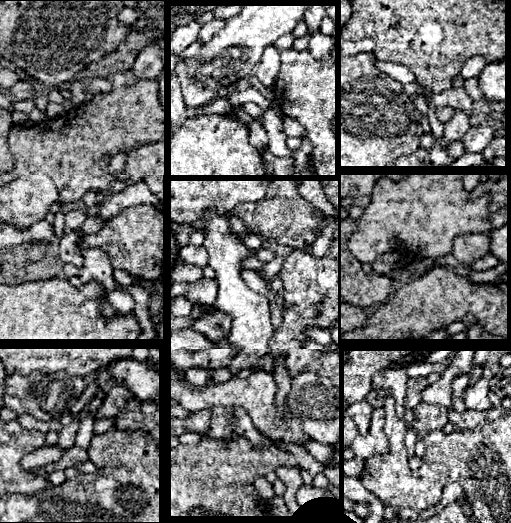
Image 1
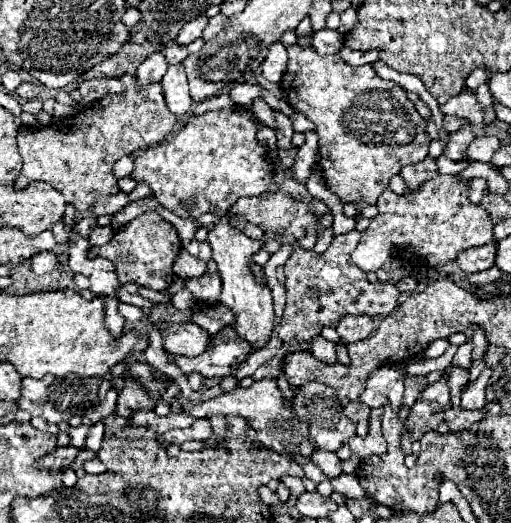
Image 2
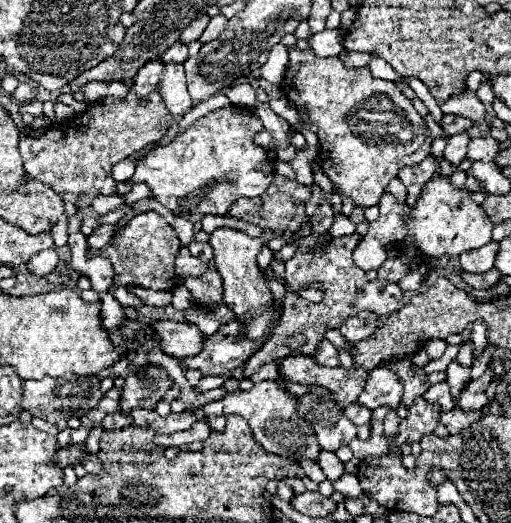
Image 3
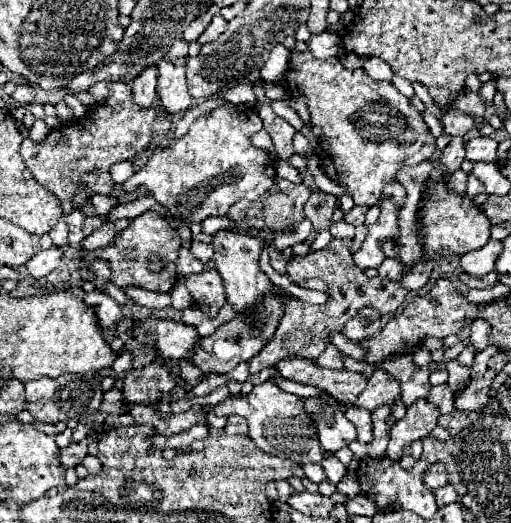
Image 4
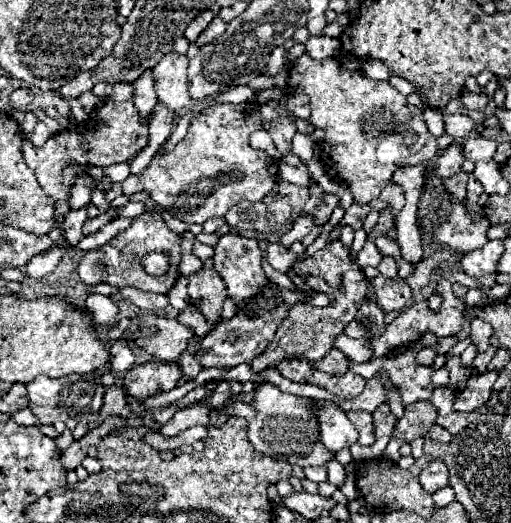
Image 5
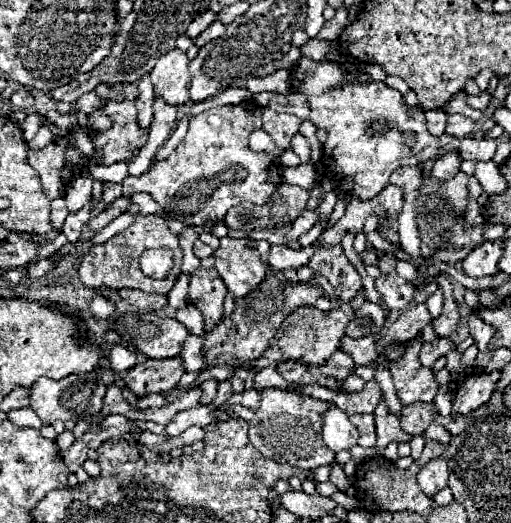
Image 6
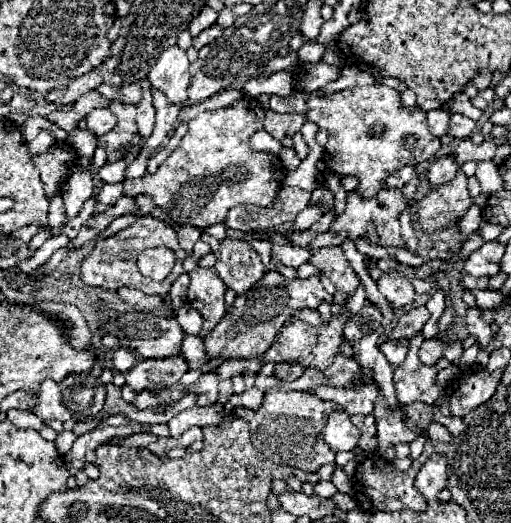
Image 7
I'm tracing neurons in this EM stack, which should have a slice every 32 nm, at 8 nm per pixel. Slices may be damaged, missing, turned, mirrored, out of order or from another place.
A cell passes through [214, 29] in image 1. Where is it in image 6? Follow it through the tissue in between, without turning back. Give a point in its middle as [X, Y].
[214, 31]

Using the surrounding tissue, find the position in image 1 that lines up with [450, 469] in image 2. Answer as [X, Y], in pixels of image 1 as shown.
[453, 471]

